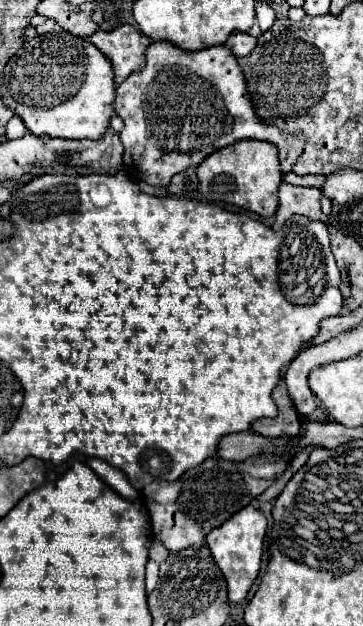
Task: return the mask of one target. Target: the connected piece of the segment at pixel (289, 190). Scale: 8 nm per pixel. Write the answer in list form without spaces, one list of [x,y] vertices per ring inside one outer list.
[[[282,181],[278,187],[278,197],[280,197],[280,203],[274,215],[274,223],[272,223],[274,229],[280,229],[284,221],[296,213],[328,223],[328,217],[324,217],[320,209],[322,193],[318,187],[300,187],[300,185]]]

